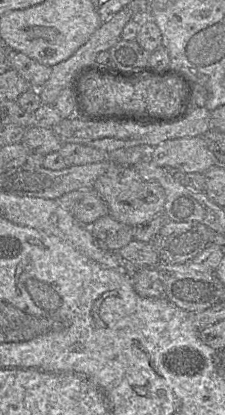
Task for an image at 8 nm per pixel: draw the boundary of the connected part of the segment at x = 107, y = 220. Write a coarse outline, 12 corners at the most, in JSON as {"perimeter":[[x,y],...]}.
{"perimeter":[[109,214],[89,228],[95,239],[118,252],[134,239],[133,227]]}

